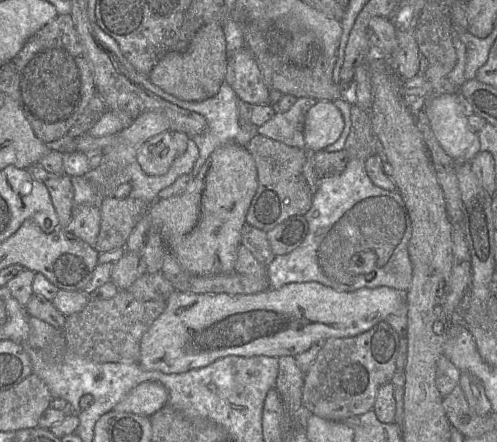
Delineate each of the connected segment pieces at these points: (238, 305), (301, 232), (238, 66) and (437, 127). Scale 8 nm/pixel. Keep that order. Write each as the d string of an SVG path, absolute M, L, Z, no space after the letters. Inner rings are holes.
M318 282L291 283L280 289L267 289L250 295L192 294L175 290L167 299L165 311L141 339L138 365L145 370L180 374L228 356L295 357L313 344L329 338L353 337L368 331L379 322L386 321L404 302L405 293L390 287L339 292Z
M304 216L290 217L266 232L275 256L288 254L298 248L308 233L308 224Z
M244 47L228 57L225 82L241 101L250 105L269 104L270 90L248 48Z
M460 93L433 99L425 113L439 144L456 163L469 163L480 152L478 133L469 127L470 112Z

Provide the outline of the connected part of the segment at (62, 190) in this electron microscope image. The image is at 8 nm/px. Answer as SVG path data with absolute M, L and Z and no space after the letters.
M39 163L31 165L27 170L34 179L47 187L59 218L60 227L64 229L70 222L73 212L74 188L71 177L65 173L50 173Z

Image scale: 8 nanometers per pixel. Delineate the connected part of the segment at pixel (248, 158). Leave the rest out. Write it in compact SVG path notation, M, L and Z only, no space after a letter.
M227 143L216 149L193 177L190 188L181 195L158 198L150 204L148 214L171 253L189 273L209 276L235 272L237 251L241 245L241 231L246 214L258 187L255 160L244 146Z

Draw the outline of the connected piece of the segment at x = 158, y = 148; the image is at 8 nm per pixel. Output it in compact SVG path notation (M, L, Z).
M170 131L150 138L137 153L137 162L142 170L153 176L166 174L176 158L176 144Z

